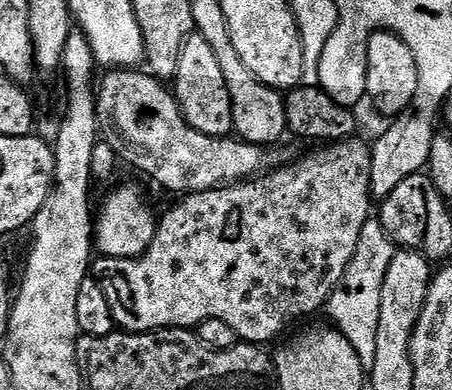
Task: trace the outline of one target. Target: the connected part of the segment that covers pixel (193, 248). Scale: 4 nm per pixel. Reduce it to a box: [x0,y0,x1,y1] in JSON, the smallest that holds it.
[93,138,373,346]

